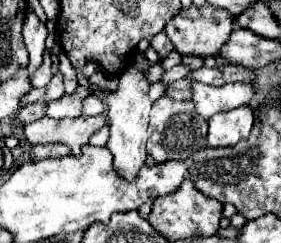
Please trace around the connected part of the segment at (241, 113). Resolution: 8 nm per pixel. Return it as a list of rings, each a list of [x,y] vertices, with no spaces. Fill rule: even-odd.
[[[240,106],[228,112],[220,112],[218,116],[212,116],[208,130],[208,146],[212,148],[234,146],[236,142],[248,138],[252,122],[254,114],[250,106]]]

